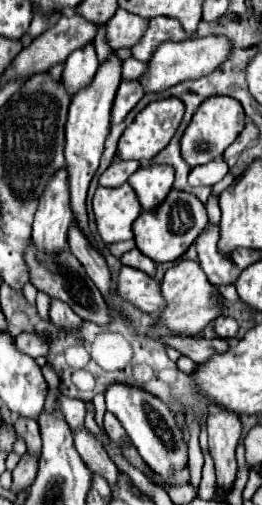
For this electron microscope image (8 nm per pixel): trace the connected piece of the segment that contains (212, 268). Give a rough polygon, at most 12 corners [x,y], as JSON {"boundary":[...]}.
{"boundary":[[220,226],[196,238],[198,262],[210,284],[232,284],[236,268],[218,252]]}

